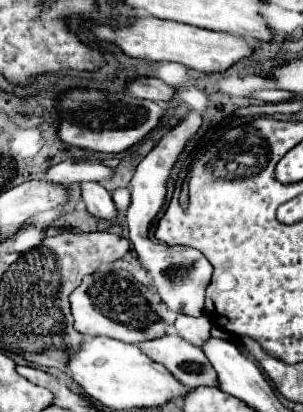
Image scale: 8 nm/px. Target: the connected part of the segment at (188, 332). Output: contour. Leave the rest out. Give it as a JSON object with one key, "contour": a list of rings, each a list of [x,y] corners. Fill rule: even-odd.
{"contour":[[[177,315],[175,319],[175,329],[181,337],[193,341],[197,347],[201,339],[207,339],[210,336],[211,321],[209,317],[191,317],[191,315]]]}

